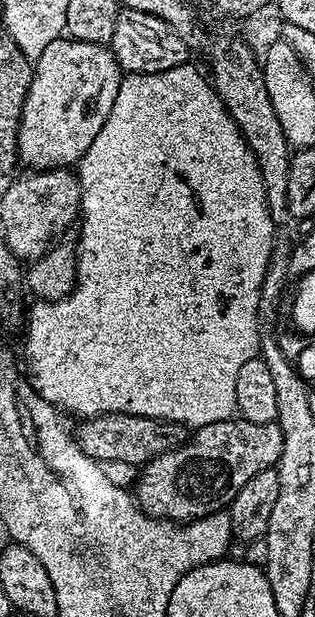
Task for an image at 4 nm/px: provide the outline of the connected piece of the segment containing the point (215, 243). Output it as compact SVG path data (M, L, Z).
M192 64L175 66L161 74L133 74L132 94L121 93L118 100L114 100L114 108L108 117L108 123L104 130L94 136L94 144L86 148L86 152L81 156L78 163L78 177L80 179L80 212L79 217L82 221L80 226L80 246L76 256L76 287L71 290L64 298L57 298L52 301L36 300L33 301L32 311L28 314L28 343L24 346L24 358L28 361L26 377L28 383L42 396L50 405L59 408L61 411L69 410L72 414L77 414L77 419L97 418L99 414L133 414L134 416L150 416L151 418L161 418L171 422L180 422L183 426L195 428L214 424L215 422L225 422L227 418L233 417L236 410L236 389L238 388L238 368L246 364L246 360L257 357L260 352L260 336L262 327L260 324L260 289L262 280L268 271L268 265L272 259L272 247L276 244L278 237L277 223L272 221L272 214L268 210L268 197L264 191L264 181L260 175L260 165L256 163L256 157L248 146L248 141L240 135L240 130L236 126L236 121L228 117L228 111L224 109L222 100L216 95L215 88L207 77L203 78Z

